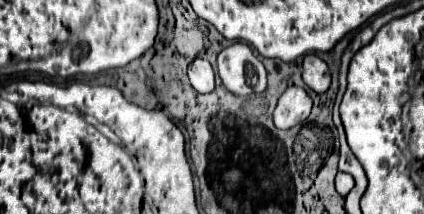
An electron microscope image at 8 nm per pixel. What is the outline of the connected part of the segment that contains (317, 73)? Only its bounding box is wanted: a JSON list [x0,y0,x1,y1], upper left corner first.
[303,55,331,93]

